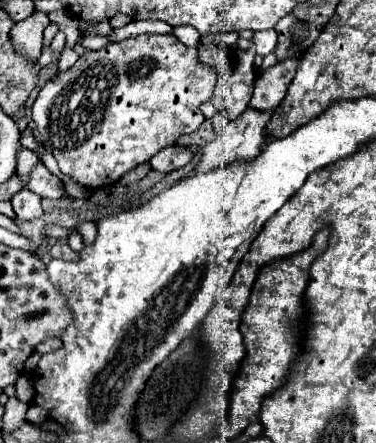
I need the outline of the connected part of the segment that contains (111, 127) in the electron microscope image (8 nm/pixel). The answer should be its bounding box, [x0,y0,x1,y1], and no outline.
[32,34,218,188]

